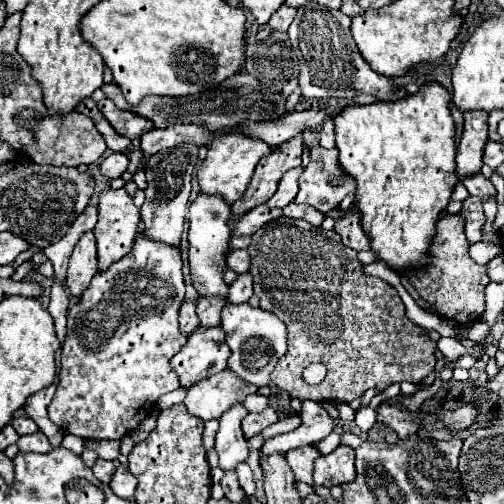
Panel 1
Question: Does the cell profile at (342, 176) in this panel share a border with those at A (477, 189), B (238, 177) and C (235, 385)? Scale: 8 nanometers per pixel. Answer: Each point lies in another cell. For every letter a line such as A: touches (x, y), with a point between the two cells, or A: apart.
A: apart
B: apart
C: apart

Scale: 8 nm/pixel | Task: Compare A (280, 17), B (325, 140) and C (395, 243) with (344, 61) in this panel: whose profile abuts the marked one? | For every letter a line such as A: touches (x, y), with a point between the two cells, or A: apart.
A: touches (292, 19)
B: apart
C: touches (392, 100)

